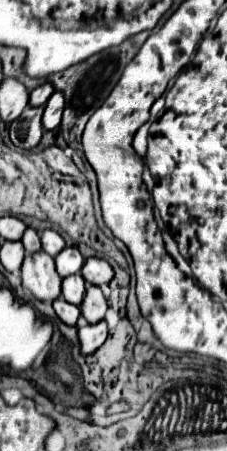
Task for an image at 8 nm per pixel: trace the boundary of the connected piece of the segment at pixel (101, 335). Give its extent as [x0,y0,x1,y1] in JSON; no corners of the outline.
[78,320,108,354]

